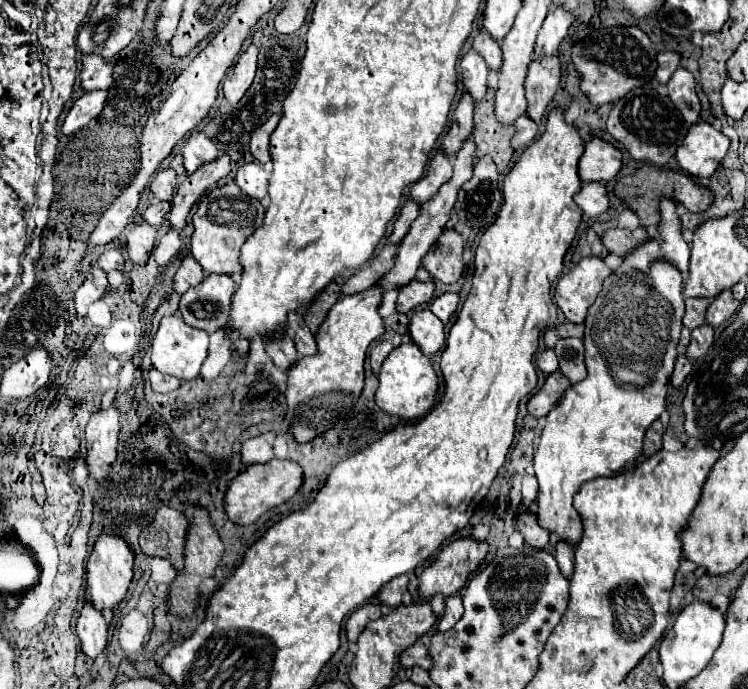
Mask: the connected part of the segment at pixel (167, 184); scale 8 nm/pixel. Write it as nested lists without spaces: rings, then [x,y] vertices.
[[[165,168],[161,172],[157,172],[157,176],[151,180],[149,184],[153,196],[157,200],[171,200],[175,190],[177,190],[177,174],[171,168]]]

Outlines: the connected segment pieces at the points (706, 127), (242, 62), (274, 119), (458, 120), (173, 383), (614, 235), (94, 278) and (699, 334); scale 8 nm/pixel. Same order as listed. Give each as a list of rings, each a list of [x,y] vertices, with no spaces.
[[[699,120],[687,130],[685,142],[677,150],[677,160],[687,174],[709,178],[729,150],[729,138],[709,122]]]
[[[251,44],[239,56],[237,64],[223,82],[223,94],[229,100],[229,104],[237,104],[243,98],[243,94],[247,92],[247,88],[255,78],[255,70],[257,70],[257,48]]]
[[[273,114],[263,126],[259,126],[253,134],[251,134],[251,152],[259,162],[271,162],[271,154],[269,154],[269,136],[271,132],[277,128],[279,124],[279,114]]]
[[[463,94],[455,112],[453,112],[451,128],[441,144],[441,150],[443,150],[443,154],[447,154],[447,158],[453,158],[461,150],[463,142],[471,136],[471,132],[473,132],[473,108],[475,108],[475,104],[471,102],[471,96]]]
[[[153,366],[149,368],[149,382],[151,382],[153,390],[155,390],[155,392],[161,392],[161,394],[173,392],[173,390],[177,390],[179,384],[181,384],[181,380],[177,380],[177,378],[171,378],[171,376],[167,376],[167,374],[165,374],[165,376],[159,374]]]
[[[613,228],[613,230],[607,230],[601,240],[603,240],[603,244],[609,252],[613,252],[617,256],[623,256],[629,250],[643,244],[647,240],[647,232],[645,232],[645,228],[637,228],[637,230]]]
[[[95,264],[87,276],[85,276],[85,282],[79,286],[79,290],[75,292],[75,310],[85,316],[87,314],[87,306],[95,300],[99,300],[105,292],[107,292],[107,286],[109,286],[107,274]]]
[[[707,324],[699,326],[699,328],[695,328],[691,332],[691,342],[689,342],[685,354],[691,360],[697,360],[697,358],[701,358],[709,350],[711,344],[713,344],[713,326],[707,326]]]

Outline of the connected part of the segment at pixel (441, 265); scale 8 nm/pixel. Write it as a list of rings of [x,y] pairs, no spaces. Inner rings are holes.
[[[445,228],[439,240],[435,242],[433,250],[427,252],[423,258],[423,268],[435,278],[445,284],[453,284],[461,278],[465,264],[463,264],[463,238],[453,228]]]

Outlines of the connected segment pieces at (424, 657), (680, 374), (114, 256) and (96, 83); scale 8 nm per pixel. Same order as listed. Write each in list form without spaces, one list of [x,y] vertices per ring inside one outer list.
[[[419,638],[413,646],[409,646],[403,654],[401,654],[401,666],[403,668],[413,668],[413,666],[421,666],[423,670],[429,670],[433,666],[433,660],[427,652],[427,642],[425,638]]]
[[[679,354],[677,356],[677,362],[675,362],[675,370],[673,370],[673,378],[671,378],[671,384],[673,386],[679,386],[683,384],[683,380],[689,376],[691,372],[691,362],[685,354]]]
[[[113,248],[113,250],[105,250],[101,256],[99,256],[99,266],[105,270],[105,272],[111,272],[111,270],[123,270],[123,254]]]
[[[87,54],[83,56],[83,70],[79,74],[81,78],[81,88],[85,92],[91,90],[107,90],[113,84],[113,66],[105,62],[97,54]]]

